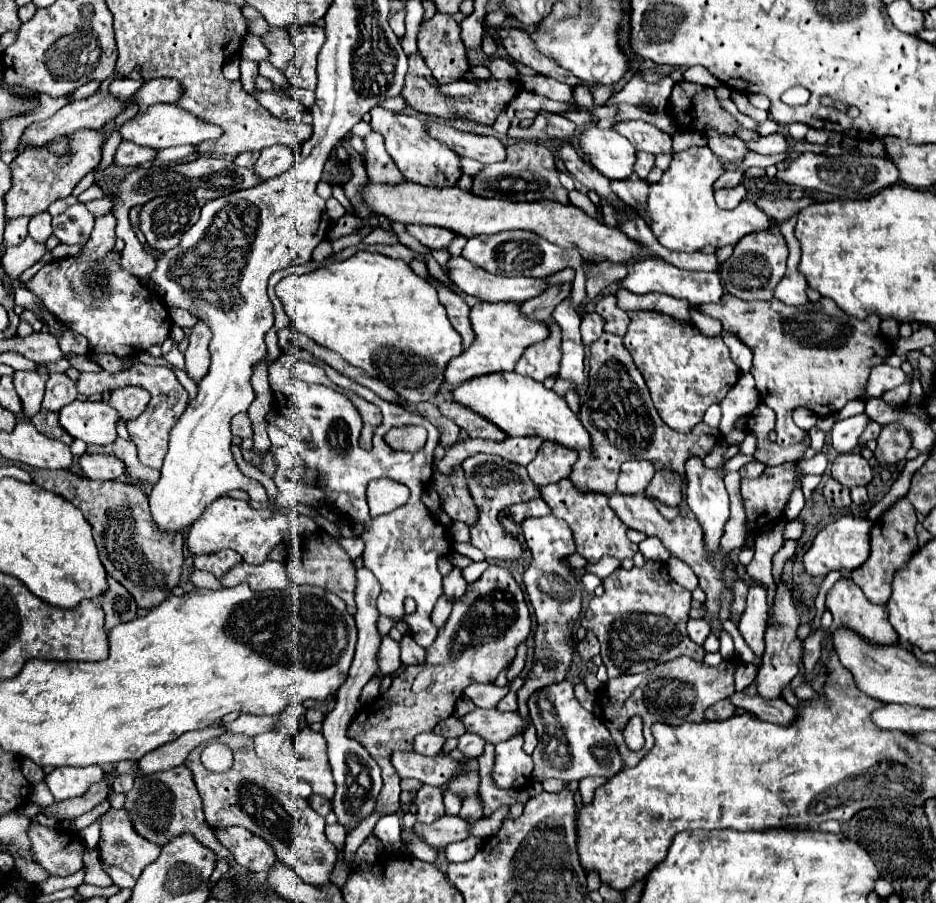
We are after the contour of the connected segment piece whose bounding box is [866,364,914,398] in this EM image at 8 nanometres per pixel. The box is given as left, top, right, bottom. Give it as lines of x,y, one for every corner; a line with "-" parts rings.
886,364
874,366
870,372
870,382
866,386
866,396
882,396
882,392
892,390
900,384
912,384
914,374
906,374
902,368
892,368

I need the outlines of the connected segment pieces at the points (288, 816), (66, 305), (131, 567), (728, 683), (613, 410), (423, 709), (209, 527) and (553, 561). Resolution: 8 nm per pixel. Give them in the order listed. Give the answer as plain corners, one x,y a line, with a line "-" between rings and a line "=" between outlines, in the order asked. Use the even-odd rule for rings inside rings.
228,732
218,740
228,744
234,752
234,766
230,770
222,774
206,770
200,762
202,748
196,748
186,760
186,766
192,770
196,788
204,802
206,822
212,828
242,826
252,834
264,838
276,850
278,860
290,866
294,872
298,872
298,876
304,882
312,886
322,886
330,882
330,874
334,872
334,864
338,860
338,850
324,836
324,818
314,810
310,810
304,798
294,798
290,794
272,790
270,778
262,778
262,766
254,752
252,736
=
106,212
96,216
94,230
82,254
46,264
34,278
22,282
24,288
38,294
44,306
70,330
86,336
90,352
132,356
152,344
162,344
170,334
168,306
162,304
138,276
122,268
122,256
114,250
116,216
=
28,466
22,468
32,474
38,486
66,498
82,510
84,518
94,528
92,534
100,552
100,562
112,578
128,588
138,608
150,610
170,596
172,588
178,586
182,576
182,534
164,534
156,528
148,510
148,496
138,484
132,486
122,482
88,480
68,470
44,470
=
688,656
674,658
672,662
664,662
656,666
656,676
650,672
632,674
632,676
616,676
610,678
608,684
596,692
596,704
602,710
602,722
612,734
616,748
620,750
620,756
624,758
624,766
636,766
652,748
652,732
650,726
654,722
664,724
684,724
684,722
704,722
704,712
708,706
716,704
718,700
730,698
734,690
734,670
736,670
738,658
722,660
720,666
706,666
704,662
696,662
-
634,716
642,716
644,720
644,738
646,744
638,752
630,752
622,738
622,726
=
604,334
600,340
596,340
590,346
590,376
588,376
586,400
582,402
578,416
580,416
580,422
584,424
584,428
592,434
594,454
592,454
592,458
586,460
586,452
580,452
578,462
572,466
570,478
572,478
572,482
576,482
576,486
580,486
580,490
596,490
598,494
608,494
608,490
616,490
618,470
620,470
622,462
628,462
632,458
646,458
656,466
656,470
672,468
672,470
678,470
680,474
684,474
684,462
688,460
688,456
704,458
712,450
714,442
720,438
720,432
708,428
704,422
696,424
692,428
692,432
688,432
688,434
674,432
670,426
666,426
662,422
662,418
658,416
656,408
652,406
646,382
644,382
640,370
636,368
630,350
626,350
620,336
612,336
612,334
=
498,564
488,566
482,578
470,584
464,598
456,602
446,626
438,630
434,644
426,650
426,664
408,666
372,706
352,720
348,736
364,744
382,768
384,786
376,808
382,808
384,814
392,814
400,808
400,778
390,764
390,754
394,750
412,750
416,734
428,732
436,722
450,718
466,686
472,682
494,682
498,672
512,662
518,644
530,636
530,628
532,618
520,584
512,578
508,568
=
232,496
218,498
210,508
204,510
200,522
196,522
188,532
188,550
192,556
200,554
214,554
224,548
236,550
244,562
260,564
270,560
270,552
284,540
288,531
289,516
279,512
276,516
272,510
254,510
248,506
246,500
236,500
=
542,516
542,518
526,518
522,524
522,534
526,538
526,544
530,546
534,560
528,566
524,574
526,592
530,598
530,604
534,606
534,614
538,620
536,626
536,652
534,652
534,666
532,672
526,676
526,684
518,690
518,714
522,718
528,718
528,730
524,730
524,742
526,746
536,746
532,742
532,722
528,714
528,698
532,692
540,690
542,686
550,686
554,682
564,680
570,668
572,660
572,624
576,622
582,606
582,584
574,580
568,566
562,562
566,556
574,552
574,540
568,524
564,520
558,520
554,516
-
552,592
564,592
564,600
554,598

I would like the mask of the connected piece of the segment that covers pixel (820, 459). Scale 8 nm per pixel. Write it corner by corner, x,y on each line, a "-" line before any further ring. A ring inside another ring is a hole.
820,452
820,454
816,454
810,460
800,460
798,462
798,472
800,472
800,476
806,476
806,474
822,474
826,470
826,464
828,464
828,460

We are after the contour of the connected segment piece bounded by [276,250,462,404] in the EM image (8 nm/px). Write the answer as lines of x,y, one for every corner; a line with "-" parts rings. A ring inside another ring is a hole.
358,250
344,262
322,266
302,276
288,276
276,286
276,294
280,296
295,330
306,334
316,344
338,352
348,364
366,370
374,378
390,382
392,390
414,404
430,400
438,394
446,364
450,358
460,356
462,352
462,342
458,340
460,336
456,330
452,330
452,324
446,318
446,310
438,302
436,288
426,278
414,274
406,262
386,258
378,252
-
416,362
428,364
434,374
430,378
426,374
420,376
420,372
416,372

